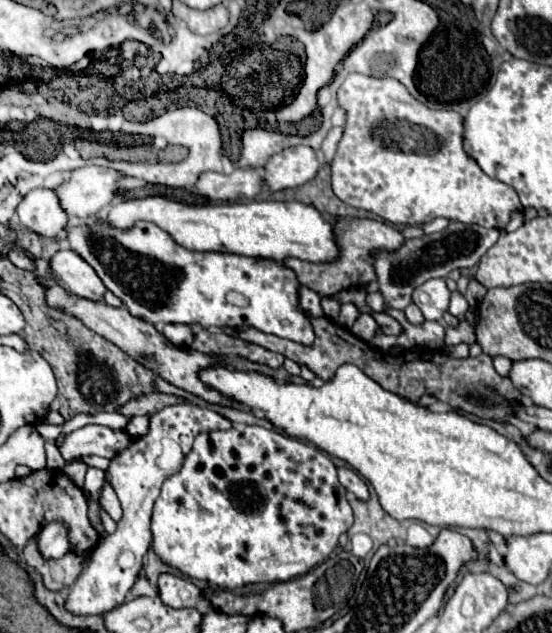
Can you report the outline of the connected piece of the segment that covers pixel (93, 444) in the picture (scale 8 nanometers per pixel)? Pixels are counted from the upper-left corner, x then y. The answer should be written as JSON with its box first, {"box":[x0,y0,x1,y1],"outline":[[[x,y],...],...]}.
{"box":[59,425,133,461],"outline":[[[85,425],[83,429],[65,435],[65,441],[59,447],[59,451],[67,461],[79,455],[99,455],[113,459],[125,447],[129,447],[129,443],[133,443],[133,437],[125,429]]]}

